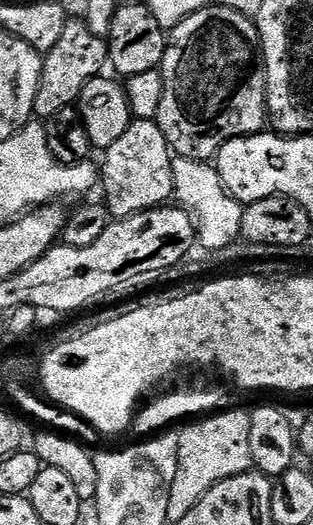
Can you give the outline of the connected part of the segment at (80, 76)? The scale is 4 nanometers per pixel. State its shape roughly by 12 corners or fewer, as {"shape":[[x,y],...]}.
{"shape":[[68,19],[43,54],[34,114],[76,105],[109,64],[108,42]]}

